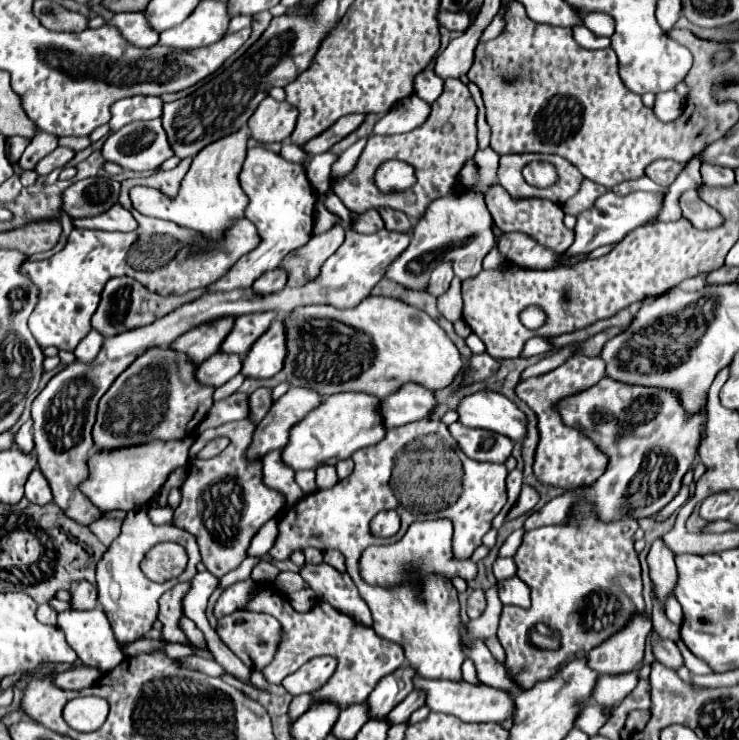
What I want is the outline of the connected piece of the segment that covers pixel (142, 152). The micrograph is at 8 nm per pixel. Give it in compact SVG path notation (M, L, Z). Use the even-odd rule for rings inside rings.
M160 118L156 120L150 120L150 122L132 122L128 126L124 126L122 130L118 132L112 132L104 146L102 146L102 156L108 160L108 162L116 162L120 164L124 170L136 170L136 172L154 172L158 170L168 158L174 156L170 144L168 144L168 138L166 138L166 132L162 128L162 122Z

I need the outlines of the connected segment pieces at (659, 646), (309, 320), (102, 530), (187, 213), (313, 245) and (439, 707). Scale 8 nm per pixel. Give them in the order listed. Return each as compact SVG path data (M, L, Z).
M652 634L652 652L654 652L654 658L668 668L676 670L684 664L678 646L672 640L662 640L658 634Z
M368 296L356 308L348 310L334 306L296 308L294 330L286 330L286 338L288 356L282 370L286 382L292 386L318 388L322 396L332 396L338 392L366 392L384 398L408 382L416 382L428 390L442 390L450 386L464 370L458 348L426 312L384 296Z
M102 518L98 522L94 522L90 526L90 530L98 536L98 540L106 546L110 546L114 542L114 538L120 534L120 526L122 522L118 518Z
M242 128L226 138L220 138L218 142L208 144L208 148L194 156L192 166L184 176L176 198L162 196L158 190L146 186L132 188L132 202L136 210L154 218L170 220L182 228L194 230L210 242L220 240L238 218L244 218L244 208L248 206L248 196L244 196L244 190L240 188L238 182L238 174L246 156L246 140L248 132L246 128Z
M334 224L328 232L314 234L304 248L288 254L284 262L280 264L282 268L288 268L290 272L286 286L296 288L306 284L314 276L318 276L320 266L324 264L328 254L334 254L342 242L344 242L344 228L342 224Z
M416 676L414 688L426 694L426 706L432 712L444 712L460 718L462 722L504 722L516 714L516 704L512 696L498 688L488 688L486 684L470 684L466 680L426 680Z

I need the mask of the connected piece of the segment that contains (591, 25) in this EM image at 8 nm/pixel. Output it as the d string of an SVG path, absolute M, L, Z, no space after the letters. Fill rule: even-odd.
M588 12L584 16L584 26L596 36L612 36L614 34L614 18L602 12Z

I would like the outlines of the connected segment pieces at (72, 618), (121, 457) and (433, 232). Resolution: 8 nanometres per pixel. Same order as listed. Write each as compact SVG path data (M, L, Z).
M96 606L94 610L70 610L58 614L58 628L64 630L68 644L72 650L78 652L78 658L82 664L92 664L96 668L102 668L104 672L112 670L112 666L118 666L124 658L116 644L116 636L112 632L112 626L108 626L108 616L104 616L104 610Z
M186 436L182 440L154 440L136 448L122 448L110 452L94 452L88 460L88 480L82 482L82 492L102 510L132 510L136 504L148 504L154 494L162 488L172 468L188 464L188 450L194 438Z
M454 188L448 196L442 196L428 206L426 214L414 226L410 246L392 262L386 278L406 288L426 288L428 274L442 262L452 262L458 278L474 278L482 272L482 260L494 246L496 236L492 232L492 216L486 208L484 194L470 188Z

